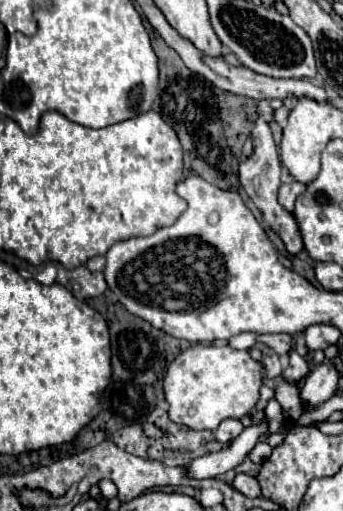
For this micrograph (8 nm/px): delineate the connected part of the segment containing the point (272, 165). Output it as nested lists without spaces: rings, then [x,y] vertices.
[[[265,117],[257,119],[257,125],[251,135],[253,137],[253,153],[251,153],[251,157],[245,159],[245,163],[239,165],[239,181],[241,181],[241,187],[245,189],[245,193],[249,195],[249,199],[255,203],[255,207],[261,209],[263,221],[281,237],[281,241],[285,243],[285,249],[291,255],[297,255],[303,249],[303,241],[301,241],[301,235],[299,235],[293,215],[287,213],[277,201],[277,191],[281,187],[281,161],[279,161],[277,147],[275,147],[275,141],[273,141],[267,121],[269,119],[265,119]]]

